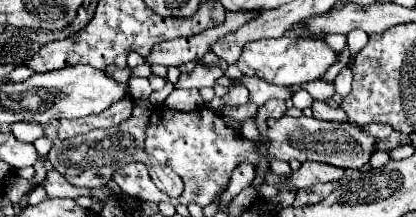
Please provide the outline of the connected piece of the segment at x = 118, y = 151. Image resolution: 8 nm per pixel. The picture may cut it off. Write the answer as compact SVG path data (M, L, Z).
M136 101L132 117L118 129L94 129L86 135L56 141L48 153L48 161L74 187L102 187L112 179L112 173L120 169L120 165L128 161L148 163L150 157L144 153L144 121L148 121L150 107L148 101Z

